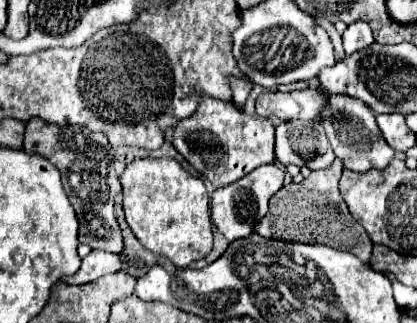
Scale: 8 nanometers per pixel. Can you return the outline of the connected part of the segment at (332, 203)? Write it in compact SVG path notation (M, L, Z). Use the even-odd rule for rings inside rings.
M332 167L312 171L302 183L288 183L270 199L268 215L256 223L254 231L268 239L294 241L294 243L322 243L326 247L340 247L340 251L354 253L358 259L368 263L372 253L372 241L364 227L350 215L340 191L338 175Z

